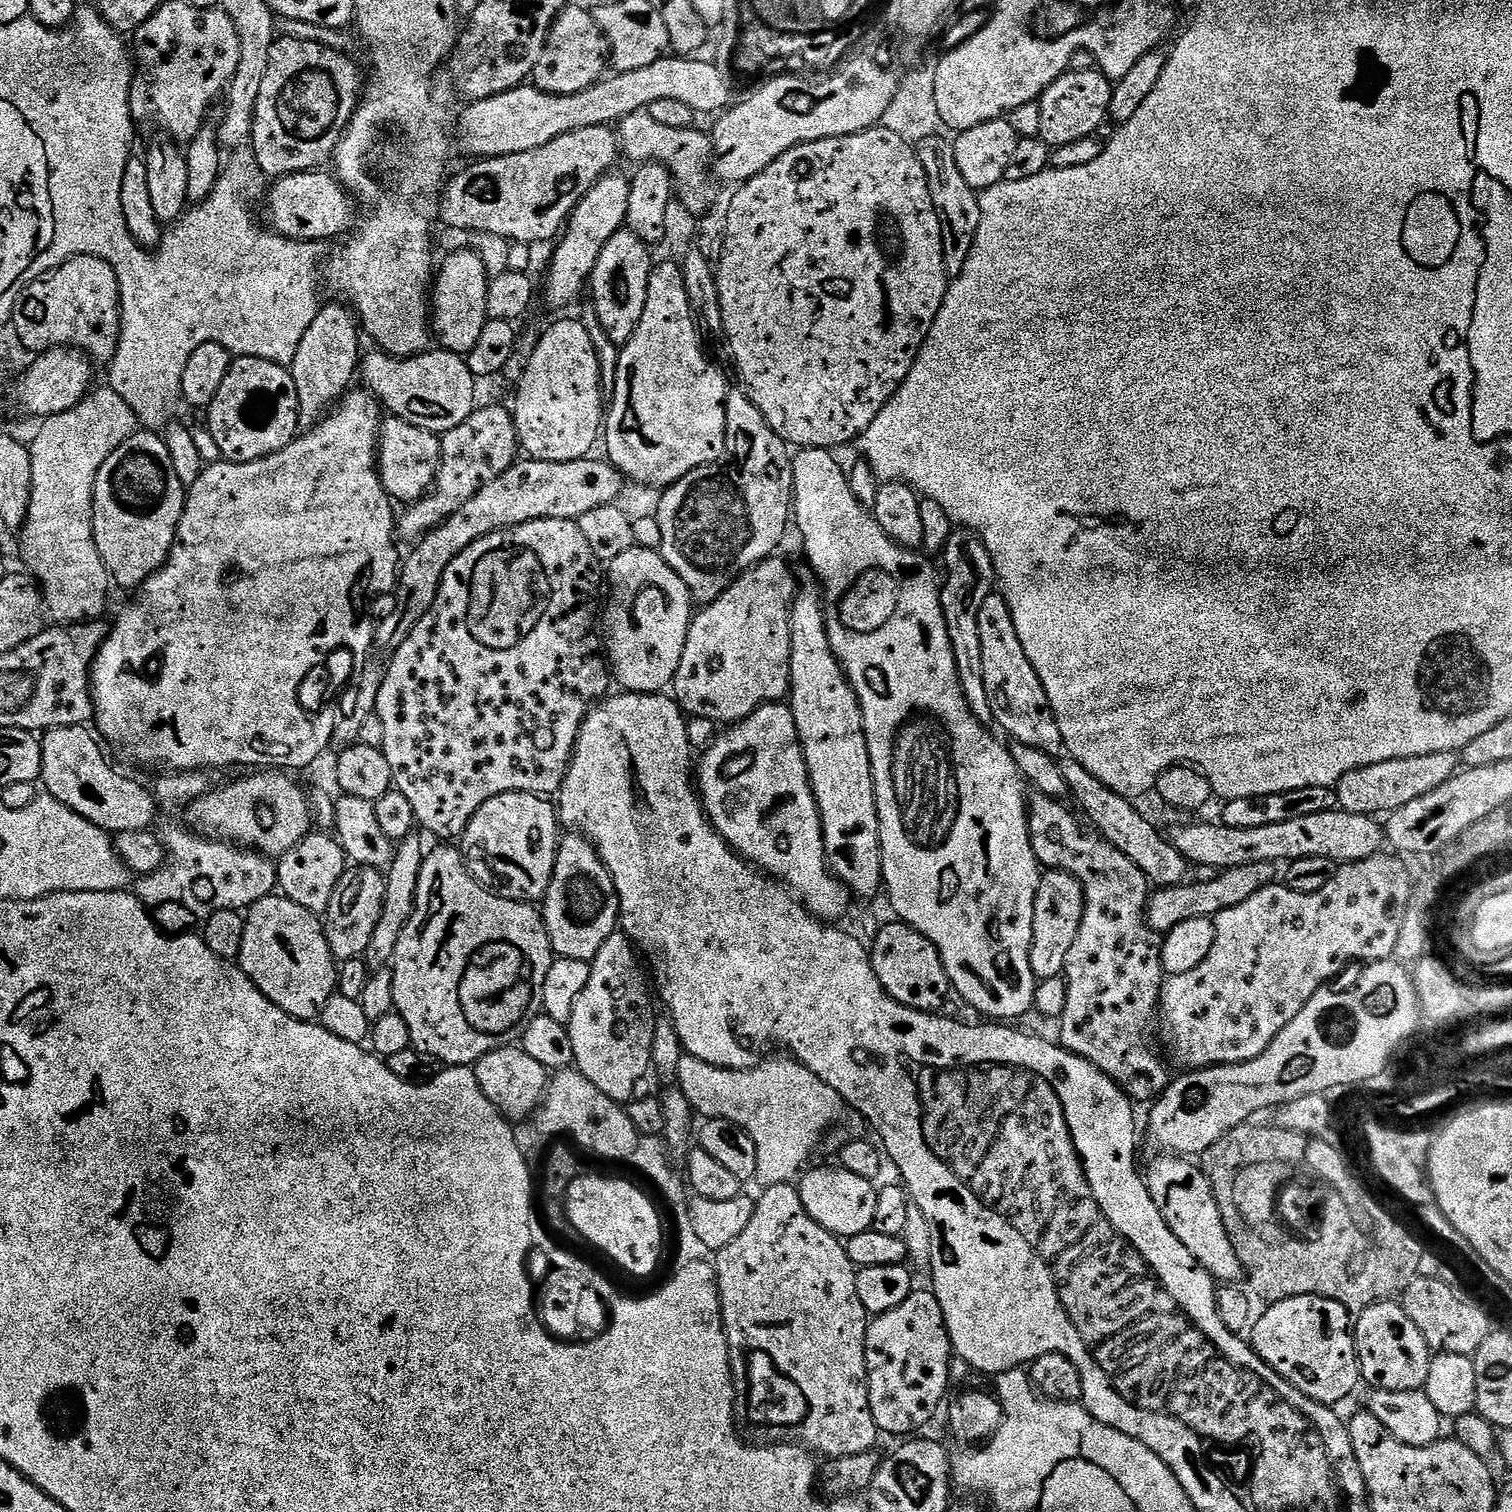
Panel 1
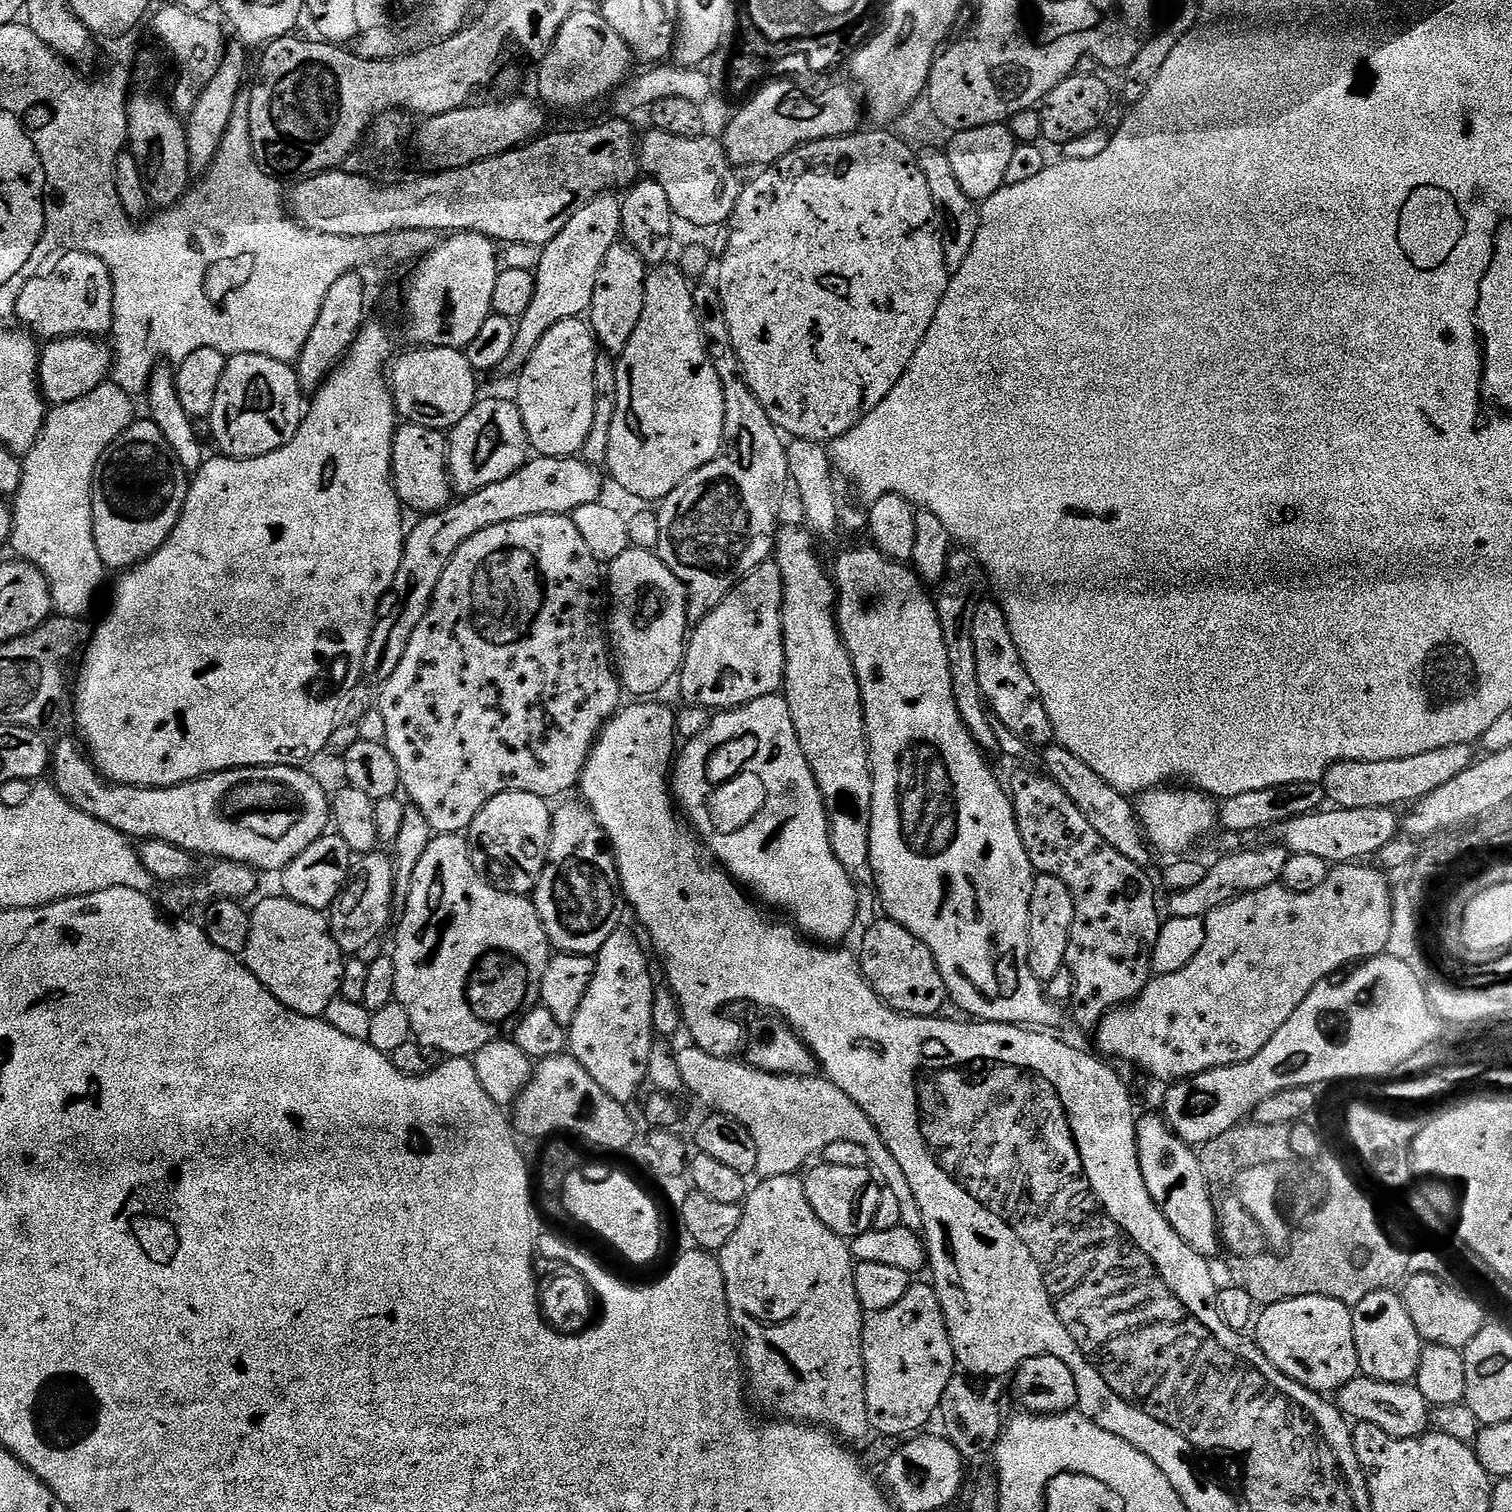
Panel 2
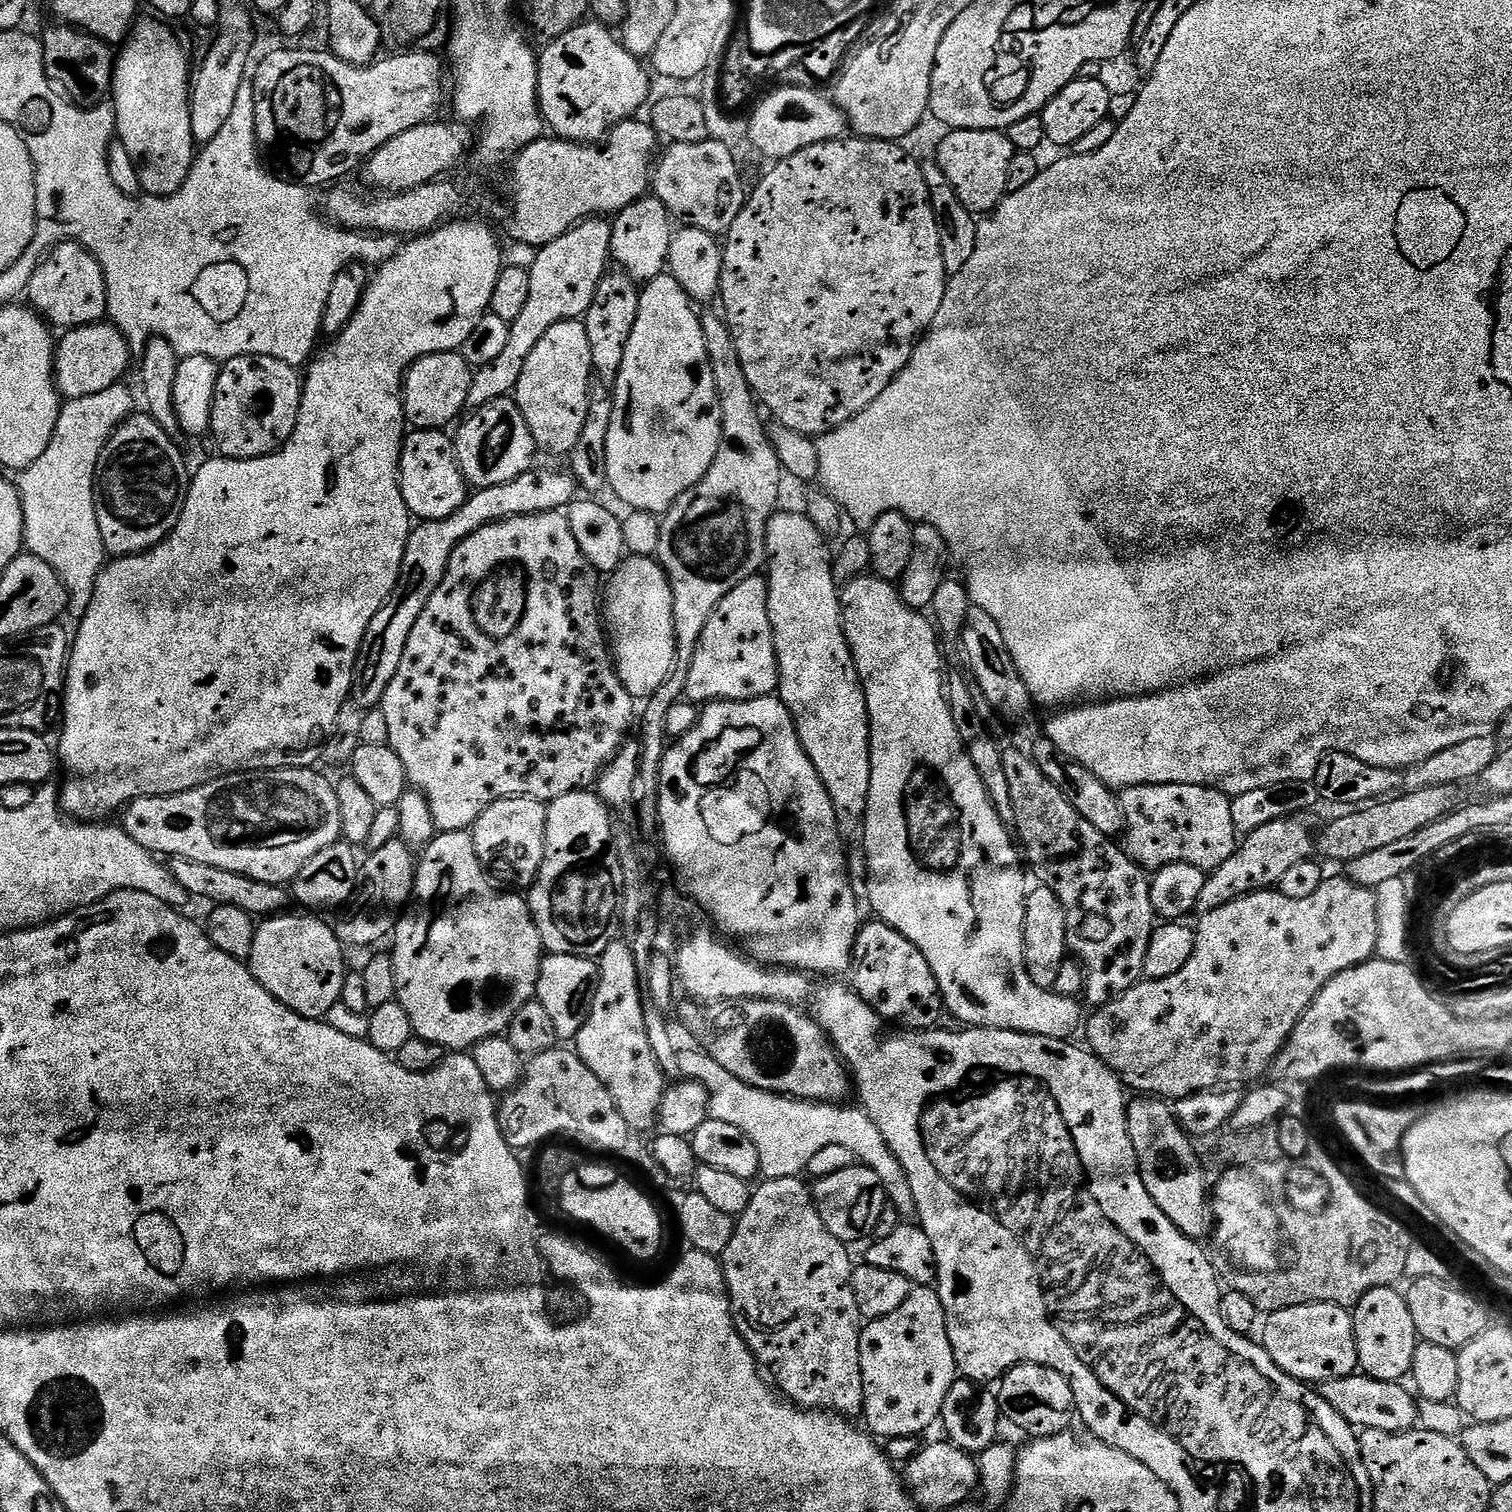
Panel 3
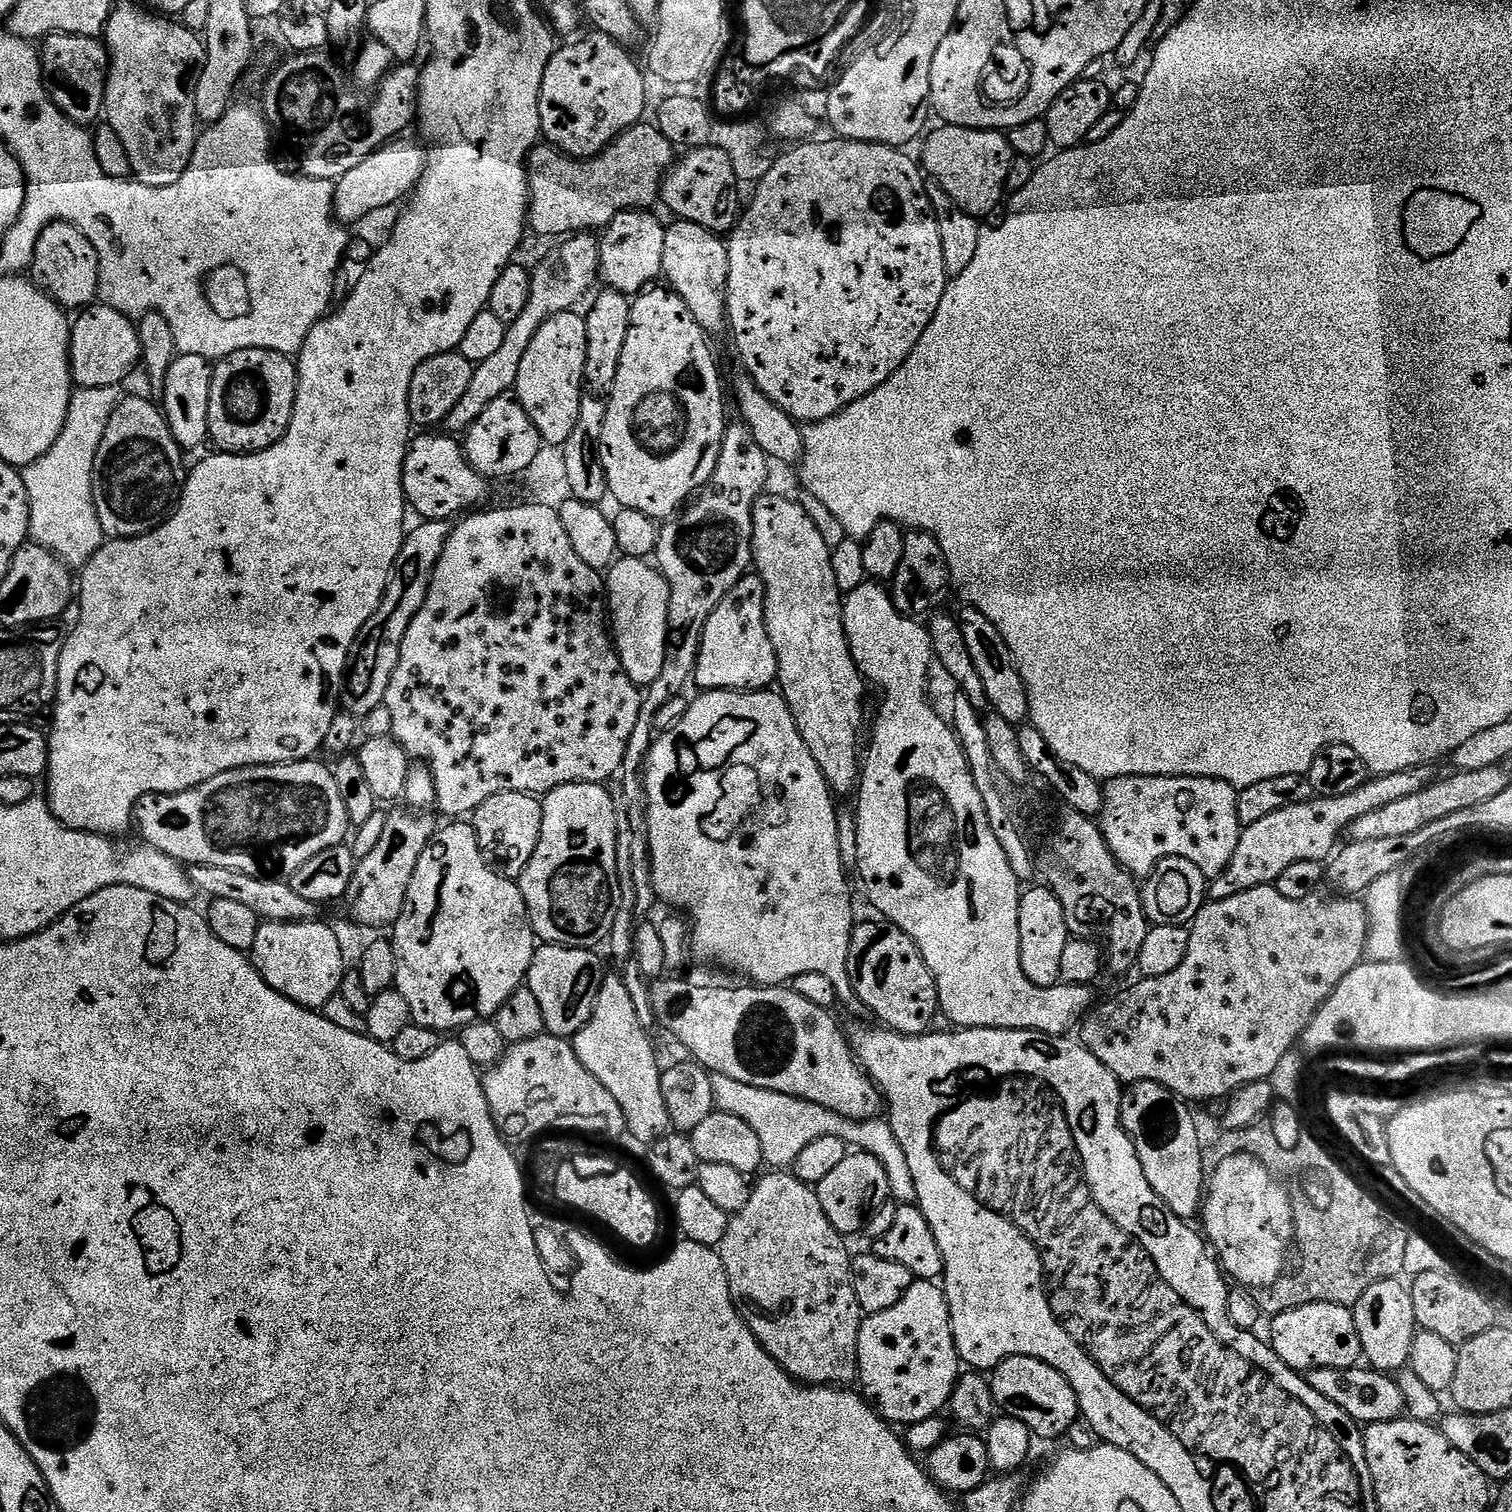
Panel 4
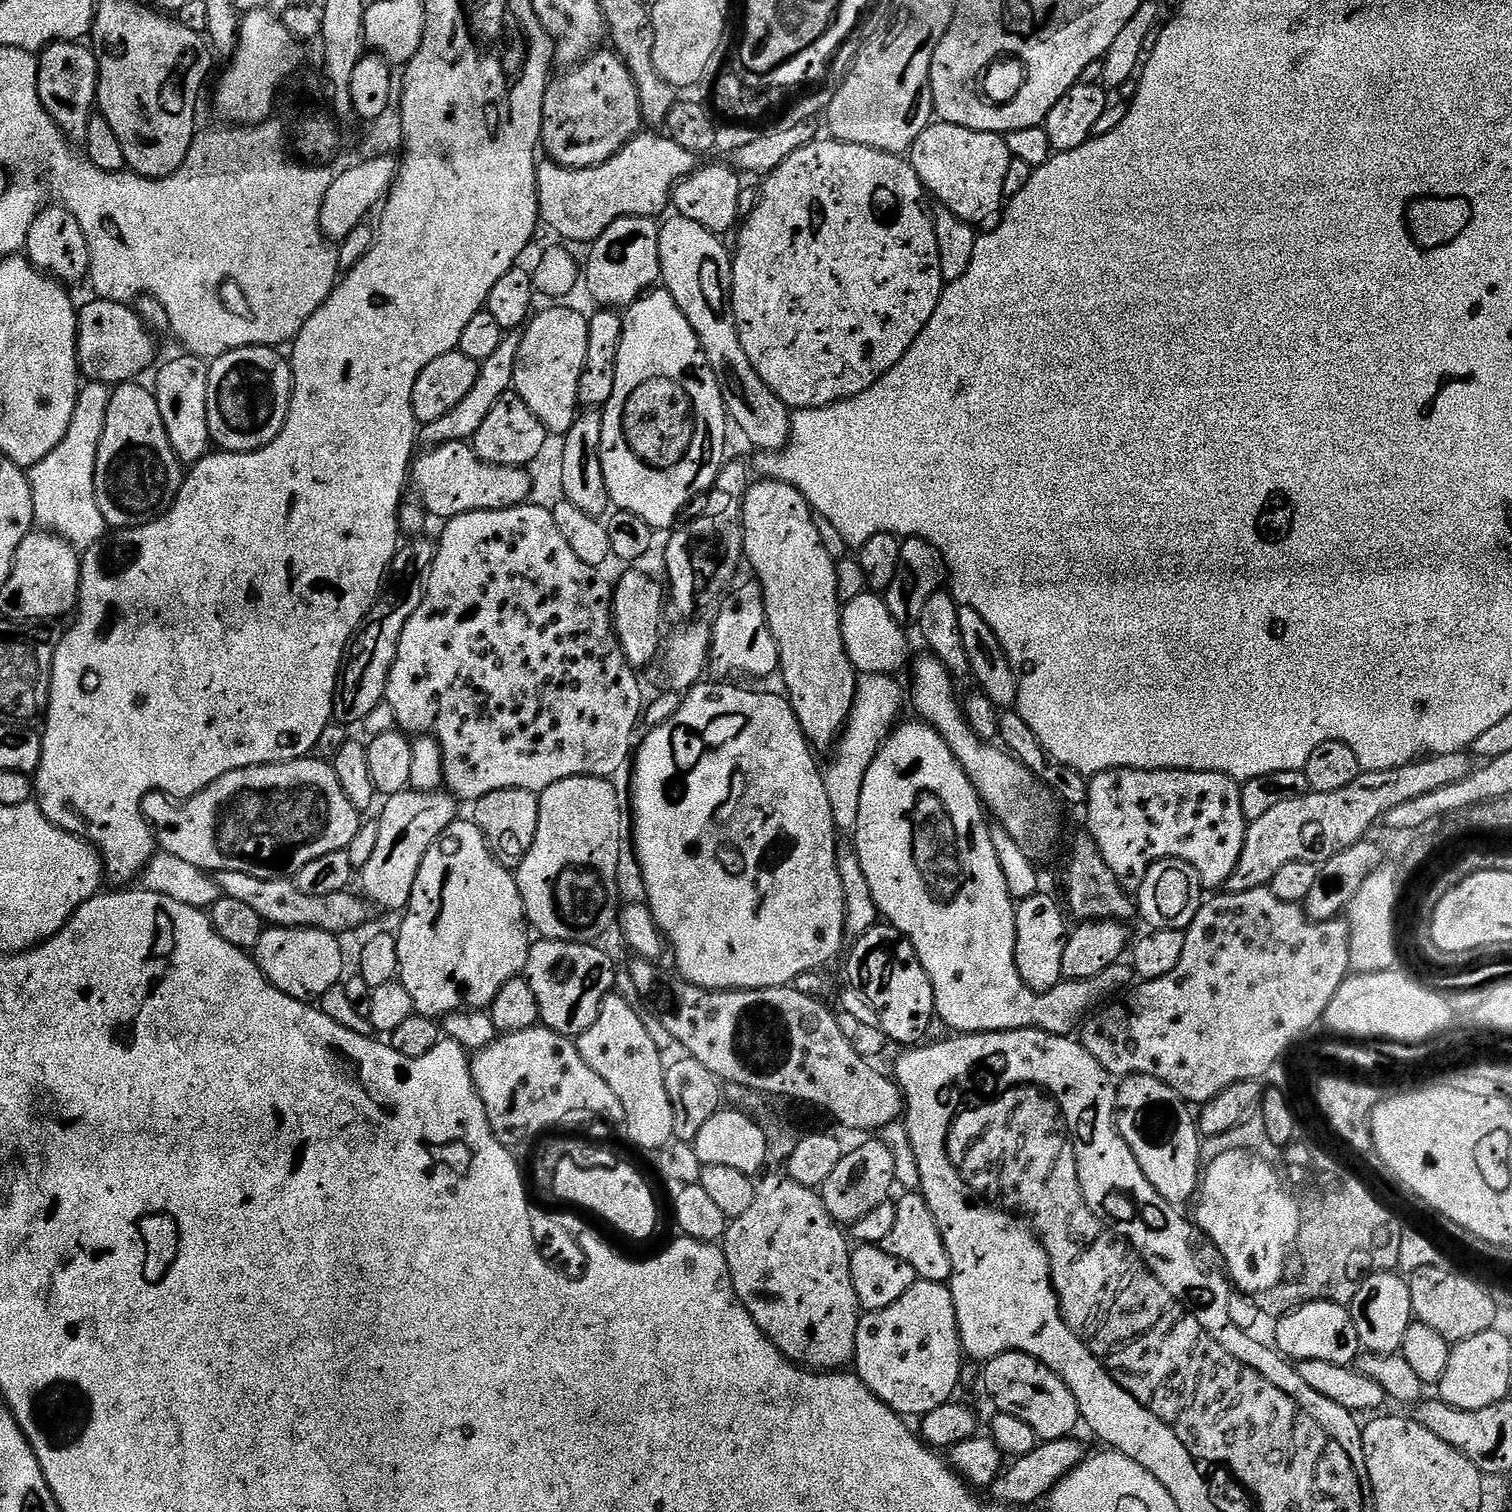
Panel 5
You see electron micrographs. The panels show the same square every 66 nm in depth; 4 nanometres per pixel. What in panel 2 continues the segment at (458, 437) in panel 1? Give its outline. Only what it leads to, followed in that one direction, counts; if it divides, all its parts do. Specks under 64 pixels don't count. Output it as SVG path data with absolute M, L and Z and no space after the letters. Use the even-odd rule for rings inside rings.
M477 399L470 414L462 418L450 429L448 436L448 475L452 478L452 487L461 497L471 492L494 486L502 478L510 478L530 459L530 445L526 426L522 422L520 407L515 399L484 400Z

